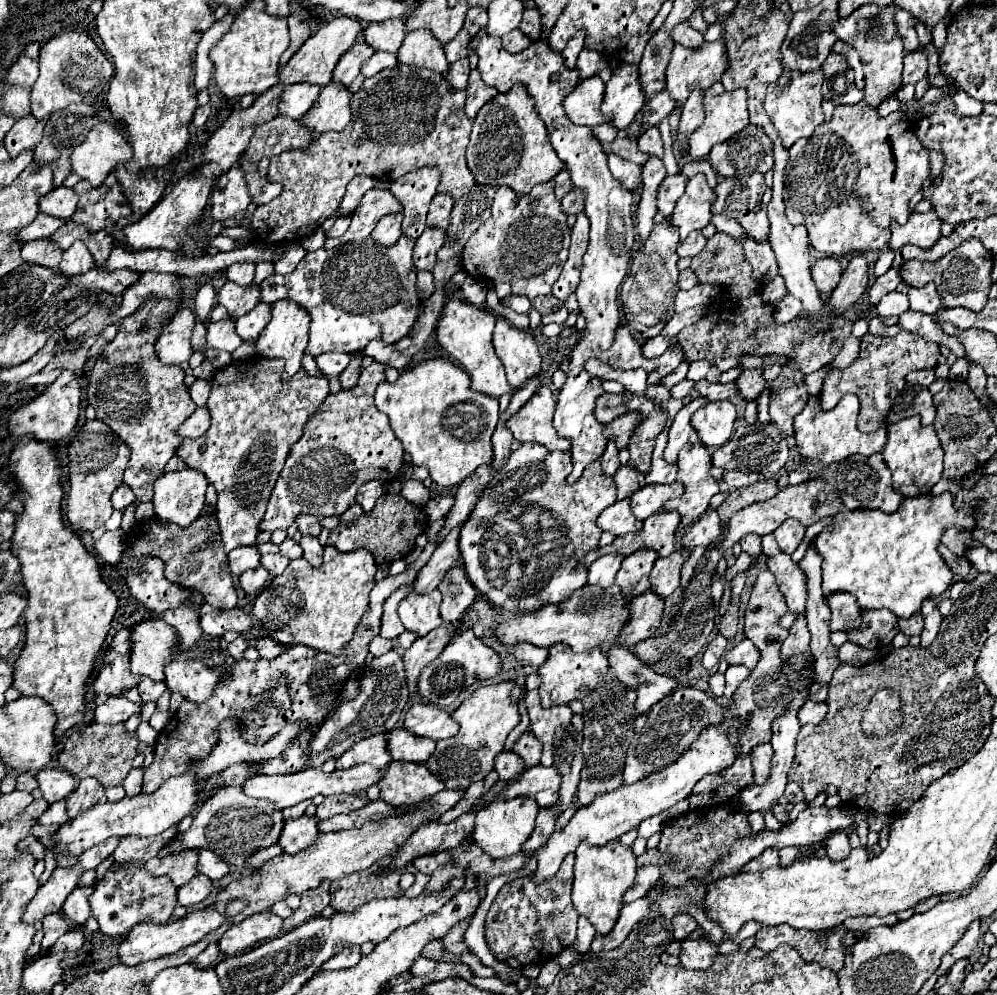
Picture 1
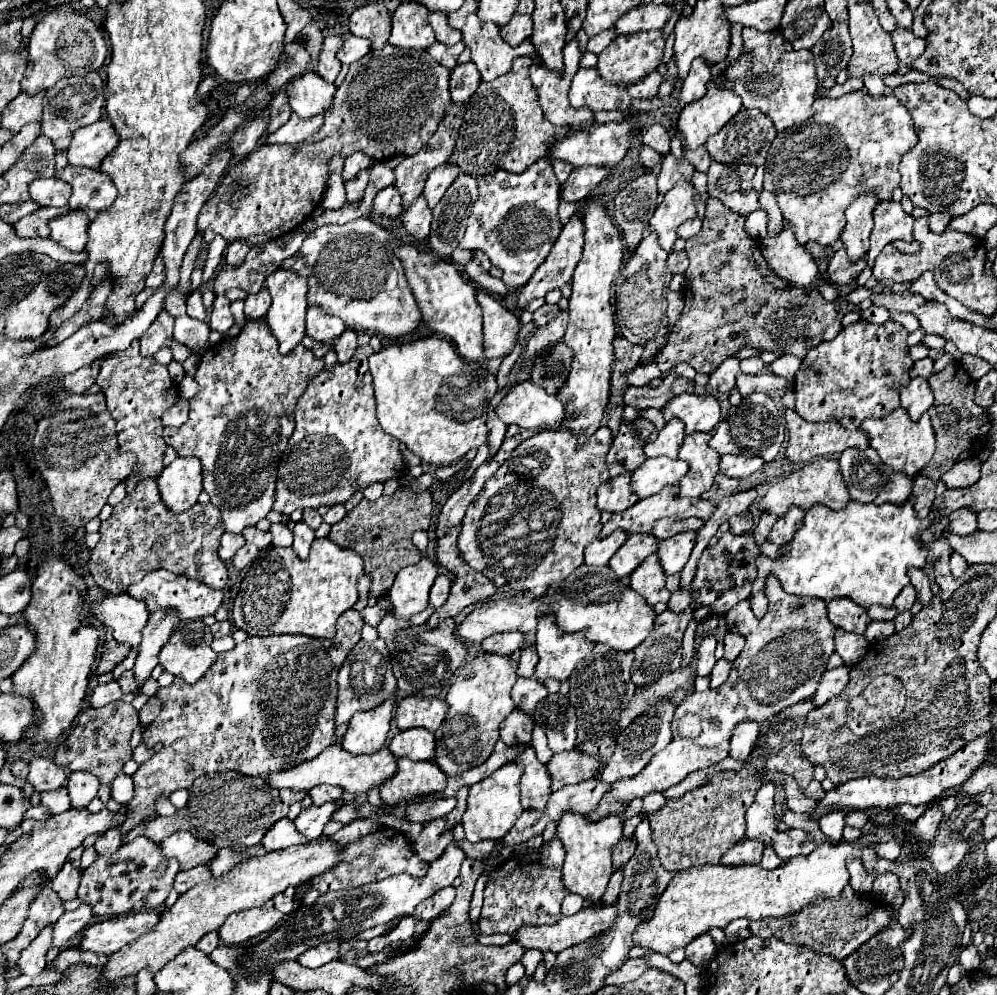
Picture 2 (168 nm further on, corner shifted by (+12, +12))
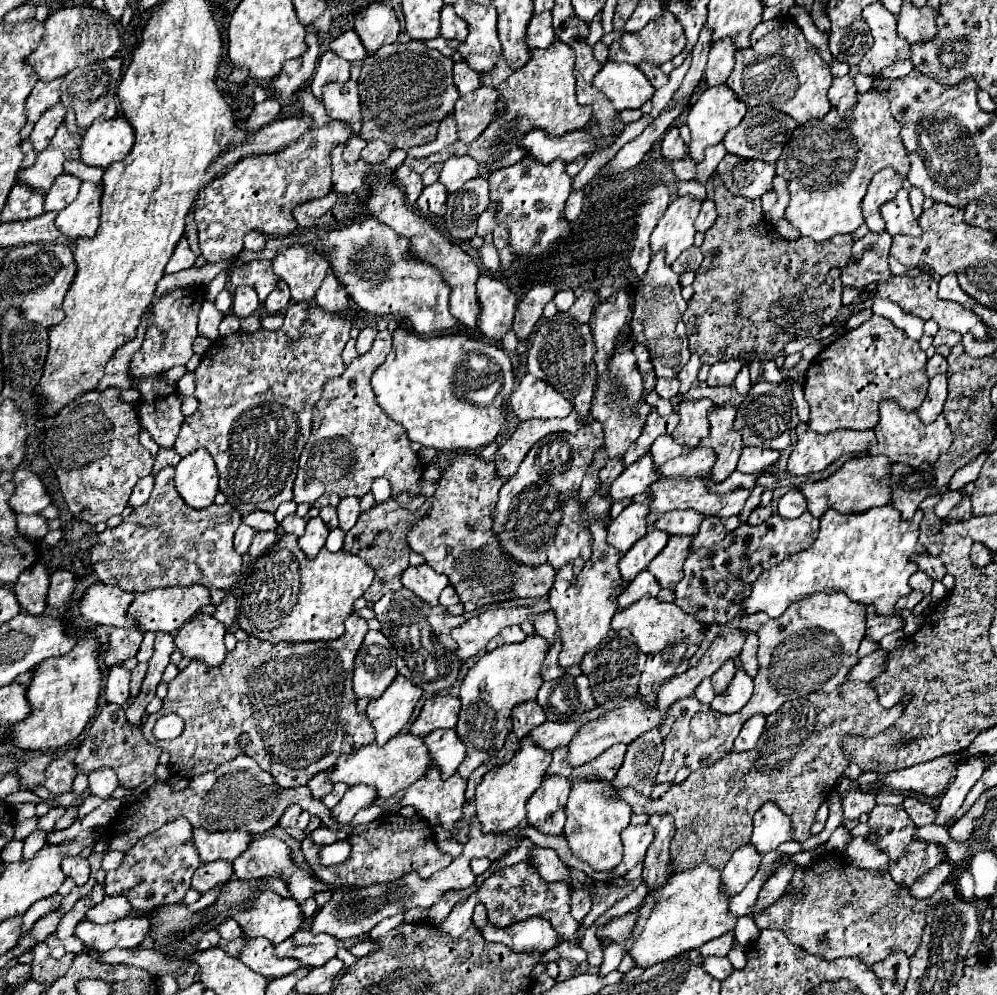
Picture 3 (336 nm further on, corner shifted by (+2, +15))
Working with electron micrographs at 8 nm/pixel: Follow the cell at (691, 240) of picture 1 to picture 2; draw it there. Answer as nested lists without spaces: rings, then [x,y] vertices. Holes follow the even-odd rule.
[[[693,217],[693,219],[685,221],[685,223],[679,227],[677,235],[679,235],[679,237],[683,237],[683,239],[689,239],[689,237],[697,235],[697,233],[699,233],[699,229],[701,229],[701,219],[699,219],[699,217]]]

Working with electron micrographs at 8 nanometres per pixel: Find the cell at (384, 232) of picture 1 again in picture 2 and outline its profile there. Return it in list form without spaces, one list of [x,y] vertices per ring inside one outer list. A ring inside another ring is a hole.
[[[389,185],[385,189],[381,189],[381,193],[375,197],[371,211],[375,215],[385,215],[385,217],[399,217],[403,207],[401,207],[401,193],[395,189],[395,185]]]

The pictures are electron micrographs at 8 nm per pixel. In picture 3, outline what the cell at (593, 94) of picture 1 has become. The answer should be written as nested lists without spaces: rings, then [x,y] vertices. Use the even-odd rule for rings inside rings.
[[[607,62],[593,76],[593,88],[603,92],[617,112],[625,108],[641,108],[641,104],[655,92],[645,74],[637,66],[625,62]]]

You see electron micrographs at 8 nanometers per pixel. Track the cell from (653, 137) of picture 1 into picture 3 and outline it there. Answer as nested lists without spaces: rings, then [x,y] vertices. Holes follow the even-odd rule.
[[[671,128],[665,136],[663,136],[663,142],[661,142],[661,152],[667,160],[675,160],[675,158],[683,158],[687,154],[687,146],[685,142],[681,140],[679,136],[679,128]]]

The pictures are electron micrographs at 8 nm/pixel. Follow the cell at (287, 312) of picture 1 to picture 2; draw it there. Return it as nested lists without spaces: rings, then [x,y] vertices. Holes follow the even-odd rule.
[[[277,269],[265,279],[265,287],[273,297],[273,305],[265,317],[273,335],[279,339],[281,355],[287,355],[301,339],[305,337],[305,313],[307,313],[307,277],[297,275],[295,271]]]

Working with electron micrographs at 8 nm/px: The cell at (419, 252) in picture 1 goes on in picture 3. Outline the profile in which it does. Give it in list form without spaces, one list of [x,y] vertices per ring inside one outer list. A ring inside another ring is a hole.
[[[435,182],[427,188],[423,188],[419,200],[417,200],[417,212],[421,216],[437,216],[443,218],[445,214],[445,202],[447,202],[447,190],[441,182]]]

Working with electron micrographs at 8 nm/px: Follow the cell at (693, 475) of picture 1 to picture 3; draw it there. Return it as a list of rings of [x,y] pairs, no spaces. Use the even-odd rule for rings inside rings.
[[[731,404],[719,406],[715,412],[711,412],[709,414],[711,432],[699,444],[703,448],[713,448],[713,452],[717,456],[717,460],[711,468],[713,482],[723,482],[735,470],[737,460],[743,450],[741,432],[733,430],[733,418],[735,418],[735,408]]]

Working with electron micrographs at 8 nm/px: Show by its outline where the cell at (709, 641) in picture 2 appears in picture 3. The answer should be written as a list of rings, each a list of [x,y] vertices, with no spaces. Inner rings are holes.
[[[727,660],[713,676],[711,676],[711,682],[713,682],[713,688],[715,688],[715,692],[721,692],[721,690],[725,690],[725,686],[729,684],[729,680],[733,678],[733,674],[735,674],[735,666],[733,666],[733,660]]]

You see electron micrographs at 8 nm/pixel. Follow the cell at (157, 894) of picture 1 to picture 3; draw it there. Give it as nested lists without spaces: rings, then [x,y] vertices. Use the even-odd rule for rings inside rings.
[[[179,818],[141,838],[125,854],[121,866],[107,872],[105,892],[113,896],[123,894],[129,900],[131,908],[141,912],[151,912],[153,908],[167,904],[179,904],[185,892],[191,888],[191,876],[195,868],[201,864],[197,848],[191,842],[191,830],[191,824],[185,818]]]

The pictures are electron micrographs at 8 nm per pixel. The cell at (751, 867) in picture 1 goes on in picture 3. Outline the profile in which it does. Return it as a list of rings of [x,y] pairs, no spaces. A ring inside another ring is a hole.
[[[753,844],[741,846],[737,852],[733,852],[731,860],[723,868],[723,884],[729,890],[729,896],[735,896],[745,888],[745,884],[755,876],[759,864],[761,864],[761,852],[753,848]]]

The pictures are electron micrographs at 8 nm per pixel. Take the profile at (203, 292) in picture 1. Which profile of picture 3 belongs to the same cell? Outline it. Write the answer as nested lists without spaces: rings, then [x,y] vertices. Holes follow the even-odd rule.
[[[205,300],[199,312],[199,334],[207,336],[209,340],[217,340],[219,338],[219,324],[223,320],[223,314],[215,308],[213,302]]]

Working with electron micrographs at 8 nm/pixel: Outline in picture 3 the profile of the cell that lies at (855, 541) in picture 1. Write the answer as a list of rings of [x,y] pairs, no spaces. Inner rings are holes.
[[[877,506],[869,508],[869,512],[857,512],[857,514],[841,514],[835,508],[827,508],[827,512],[821,516],[821,532],[817,540],[811,544],[811,548],[797,552],[793,556],[787,556],[781,564],[775,564],[773,568],[765,570],[753,584],[751,596],[743,604],[743,612],[767,612],[771,618],[779,618],[785,608],[801,600],[803,596],[809,596],[811,592],[847,592],[847,596],[855,602],[873,604],[877,608],[877,614],[893,614],[895,602],[909,594],[909,576],[917,572],[917,564],[913,564],[909,558],[911,554],[925,552],[925,546],[919,544],[919,522],[923,518],[923,512],[917,510],[913,520],[903,520],[901,514],[891,506]]]

